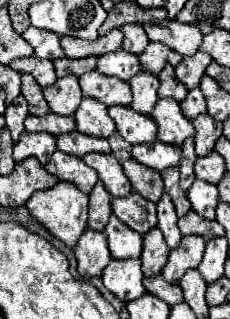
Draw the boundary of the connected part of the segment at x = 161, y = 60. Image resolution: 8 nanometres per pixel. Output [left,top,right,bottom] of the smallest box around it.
[139,42,183,74]

